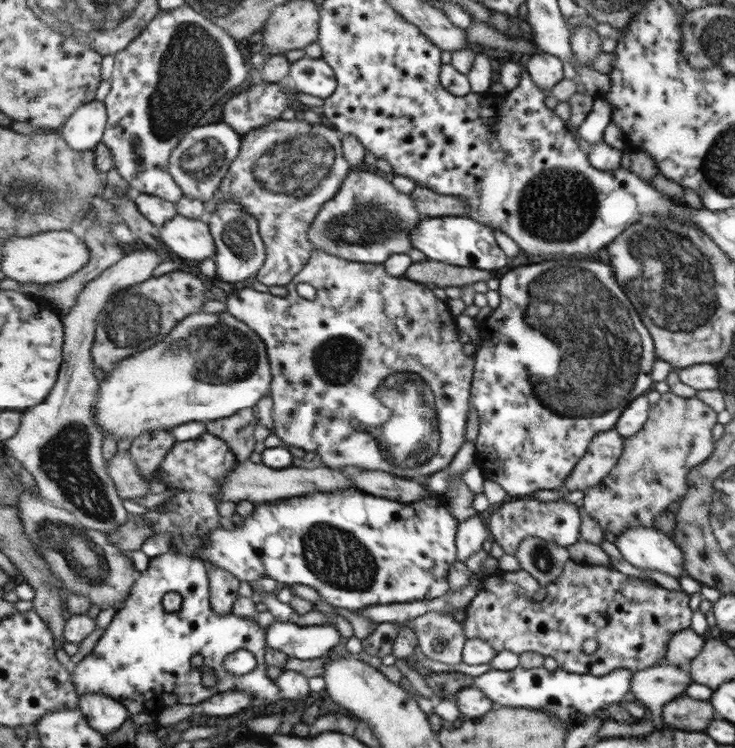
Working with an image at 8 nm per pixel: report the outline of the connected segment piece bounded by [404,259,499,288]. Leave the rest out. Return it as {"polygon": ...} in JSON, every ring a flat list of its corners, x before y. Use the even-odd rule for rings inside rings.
{"polygon":[[422,259,411,263,404,274,416,282,425,282,428,285,446,288,449,286,464,287,474,282,486,282,499,273,480,270,476,267,460,267,449,265,440,261]]}

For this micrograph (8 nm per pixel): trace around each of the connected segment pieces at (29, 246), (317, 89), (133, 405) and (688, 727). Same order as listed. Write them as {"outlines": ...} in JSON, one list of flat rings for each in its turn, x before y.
{"outlines":[[[72,230,44,231,36,236,12,237,7,239,5,245,2,270,6,276,18,283,64,282,74,277,92,261,91,246]],[[303,58,290,65,288,80,297,92,321,99,331,97,338,88,334,68,322,58]],[[227,310,221,313,194,312,180,322,175,330,165,338,164,342,120,361,119,368,114,369,102,381,102,393,99,394,99,402,95,408,99,411,99,423,108,434,118,437,120,441,123,438,132,439,132,441,134,441,139,436,144,436,146,432,150,431,160,435,163,430,173,429,177,426,188,424,189,422,206,423,207,421,218,421,219,418,232,417,243,409,256,405,260,398,270,394,272,382,273,375,270,357,267,354,266,343,255,333,255,330,252,330,247,323,242,322]],[[682,696,669,702,662,710,666,726,686,732,704,732,716,719,711,702]]]}

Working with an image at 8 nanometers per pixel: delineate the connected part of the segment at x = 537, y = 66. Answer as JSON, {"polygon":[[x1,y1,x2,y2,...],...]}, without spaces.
{"polygon":[[534,52,526,64,526,71,542,90,550,90,564,79,562,59,556,55]]}

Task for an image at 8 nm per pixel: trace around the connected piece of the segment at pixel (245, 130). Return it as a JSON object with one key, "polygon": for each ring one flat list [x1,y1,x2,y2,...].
{"polygon":[[260,79,259,83,248,86,248,90,242,90,236,94,236,98,222,104,223,122,231,126,243,140,254,129,280,119,280,114,297,100,295,95,286,94,278,83,267,83]]}

